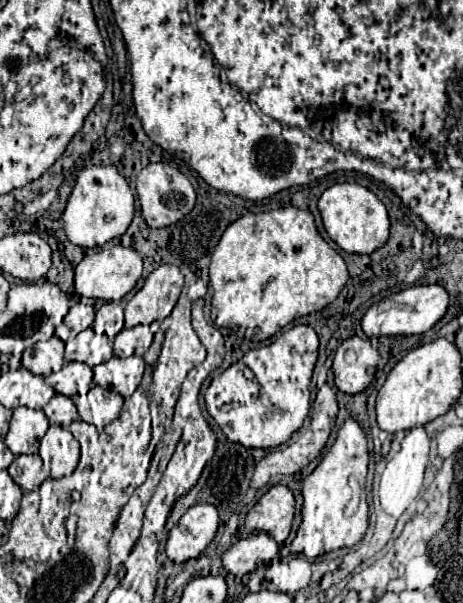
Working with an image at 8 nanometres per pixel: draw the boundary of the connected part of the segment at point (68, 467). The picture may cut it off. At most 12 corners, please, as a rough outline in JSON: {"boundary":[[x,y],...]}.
{"boundary":[[52,424],[40,440],[44,469],[70,476],[80,444],[70,430]]}

